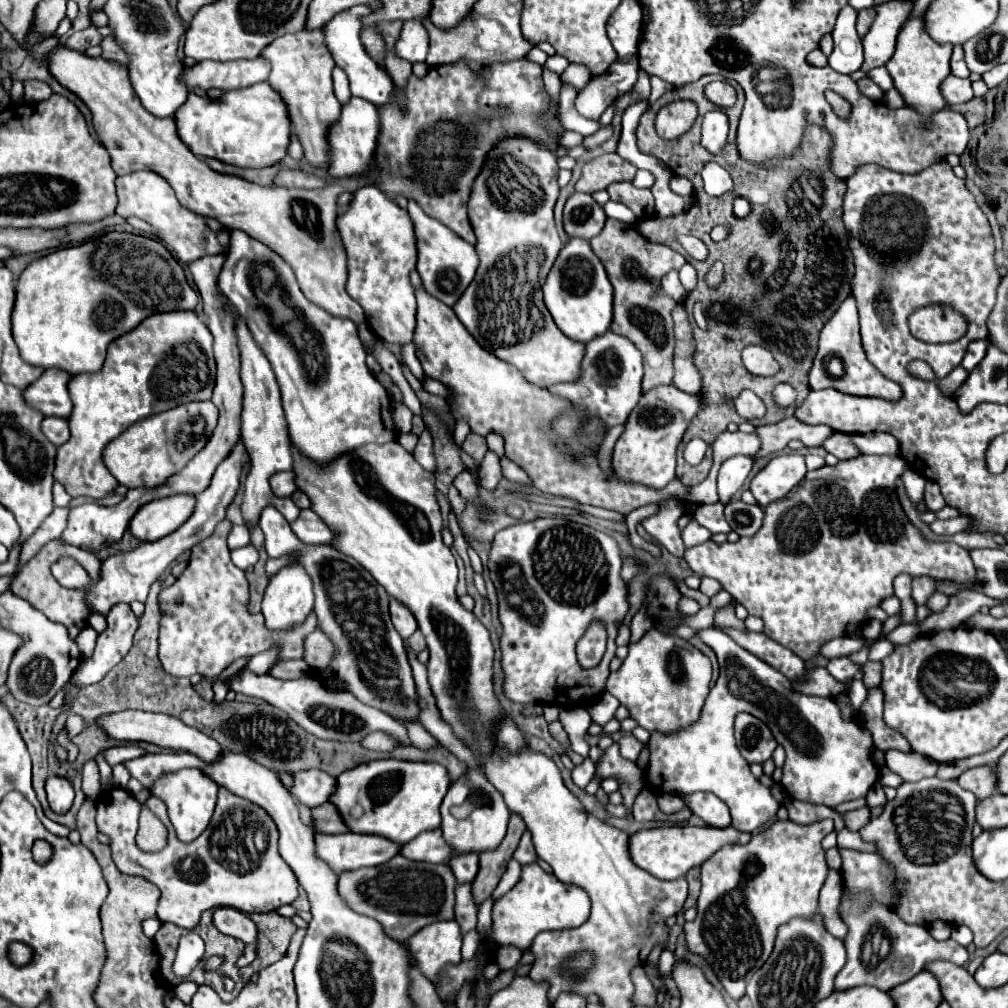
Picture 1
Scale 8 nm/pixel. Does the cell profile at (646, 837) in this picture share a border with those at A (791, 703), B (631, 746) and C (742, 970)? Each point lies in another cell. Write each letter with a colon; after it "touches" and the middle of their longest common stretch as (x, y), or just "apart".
A: touches (740, 830)
B: apart
C: touches (724, 846)

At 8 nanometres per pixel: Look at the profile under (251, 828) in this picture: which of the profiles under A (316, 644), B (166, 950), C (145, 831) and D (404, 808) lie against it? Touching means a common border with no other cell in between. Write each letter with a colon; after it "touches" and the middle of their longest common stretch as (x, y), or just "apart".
A: apart
B: touches (176, 925)
C: touches (138, 825)
D: apart

